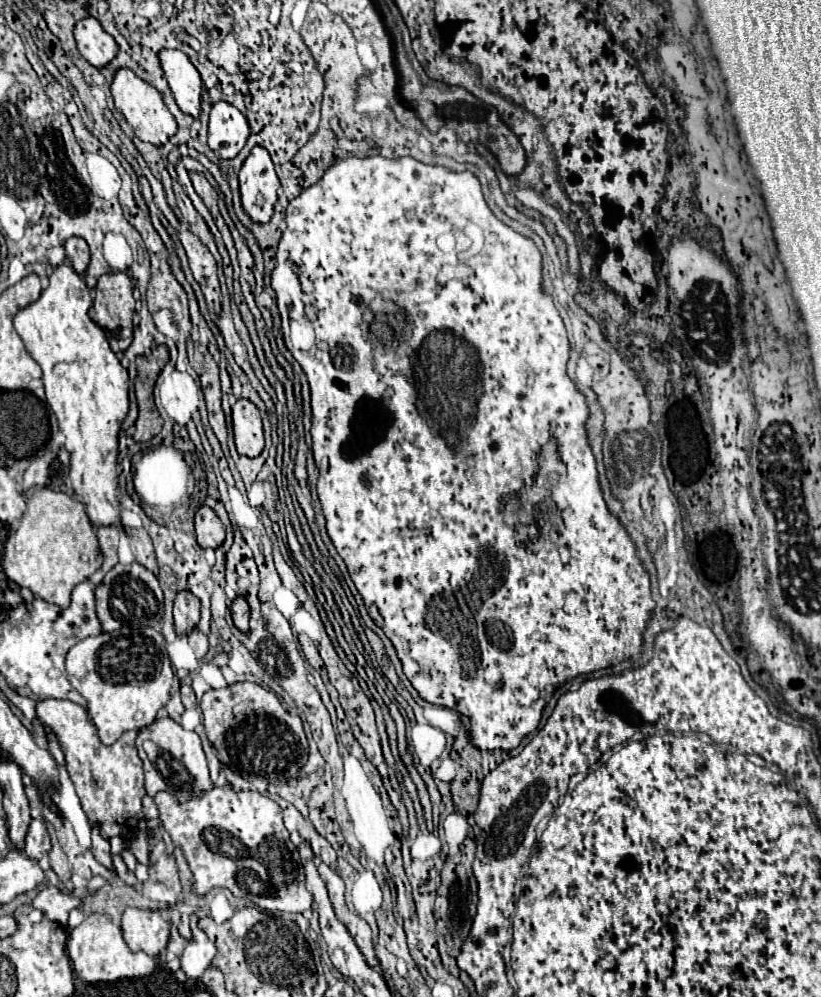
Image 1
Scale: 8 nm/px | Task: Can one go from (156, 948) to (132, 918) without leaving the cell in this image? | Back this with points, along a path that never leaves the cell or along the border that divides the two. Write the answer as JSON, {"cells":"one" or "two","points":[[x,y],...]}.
{"cells":"one","points":[[147,930]]}

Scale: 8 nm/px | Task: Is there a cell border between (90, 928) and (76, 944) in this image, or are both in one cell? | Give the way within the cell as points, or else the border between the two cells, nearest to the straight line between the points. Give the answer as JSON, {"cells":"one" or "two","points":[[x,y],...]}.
{"cells":"one","points":[[80,934]]}

